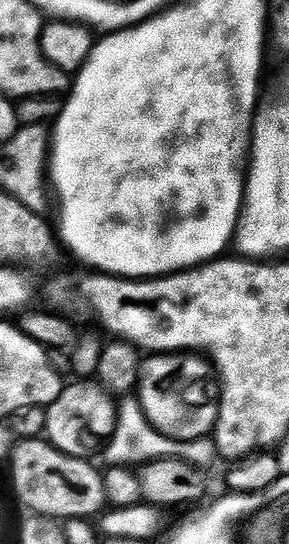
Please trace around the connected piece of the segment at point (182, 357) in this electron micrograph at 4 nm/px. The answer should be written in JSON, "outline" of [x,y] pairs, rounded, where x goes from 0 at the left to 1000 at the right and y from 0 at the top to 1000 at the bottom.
{"outline":[[[592,647],[585,651],[509,653],[491,664],[491,686],[478,691],[474,728],[491,761],[505,765],[540,792],[574,800],[585,807],[696,809],[737,796],[740,781],[754,776],[761,706],[730,671],[685,651]]]}

